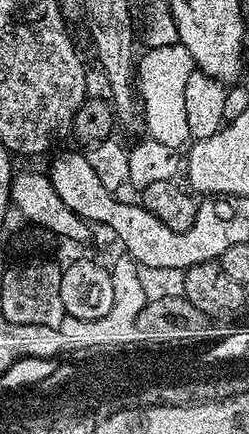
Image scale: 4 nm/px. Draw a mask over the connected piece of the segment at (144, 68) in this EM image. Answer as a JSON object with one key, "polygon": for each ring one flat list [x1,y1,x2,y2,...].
{"polygon":[[178,40,152,46,152,50,140,53,137,58,137,98,141,103,141,122,143,118,148,139,182,151,192,141,189,124,185,120,185,84,196,70,195,61,189,56,189,48,182,46]]}

